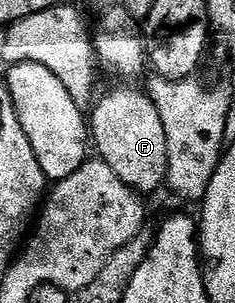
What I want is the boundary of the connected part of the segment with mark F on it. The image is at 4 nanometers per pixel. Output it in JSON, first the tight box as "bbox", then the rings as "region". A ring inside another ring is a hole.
{"bbox":[91,87,168,195],"region":[[[139,87],[139,89],[113,89],[110,93],[103,93],[96,98],[91,109],[91,141],[92,144],[97,144],[96,156],[105,161],[107,167],[111,167],[111,171],[115,171],[115,175],[119,175],[119,179],[127,183],[127,187],[131,187],[136,193],[148,195],[157,188],[162,188],[168,175],[166,132],[163,131],[162,120],[159,119],[159,113],[146,90]]]}

